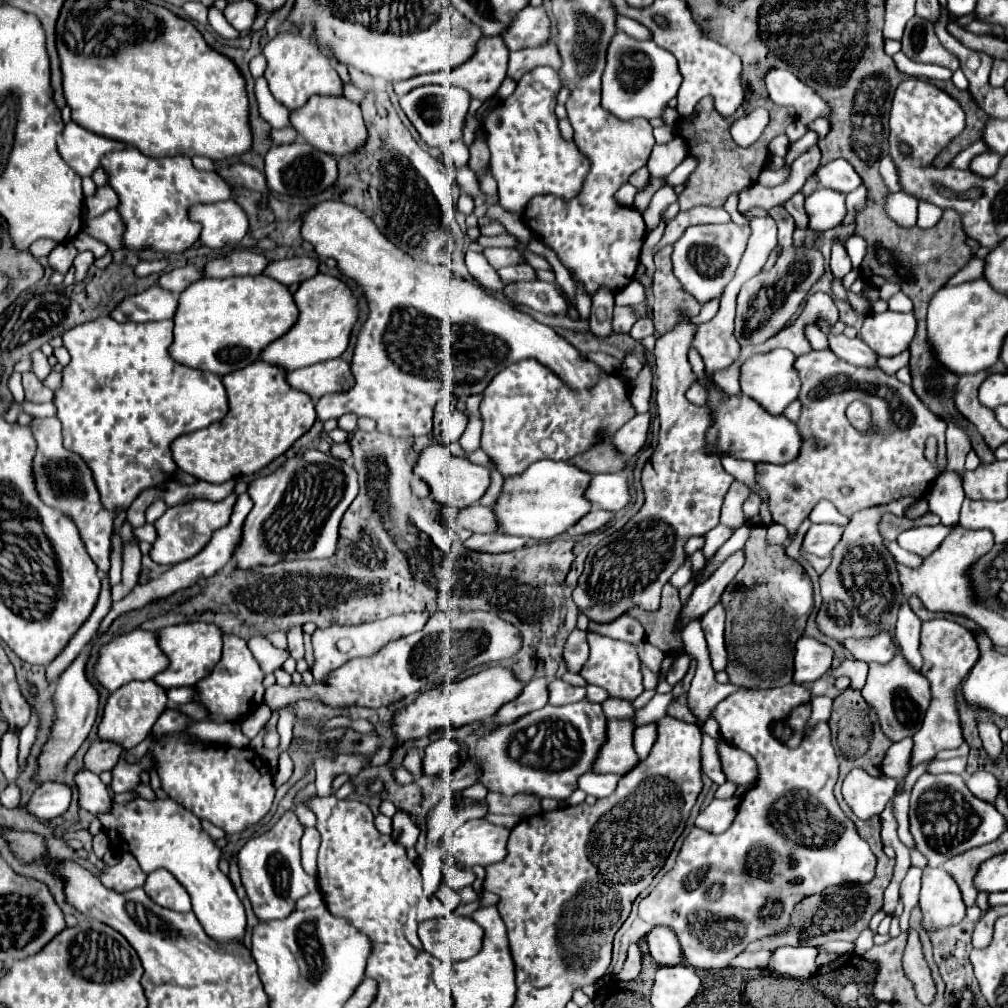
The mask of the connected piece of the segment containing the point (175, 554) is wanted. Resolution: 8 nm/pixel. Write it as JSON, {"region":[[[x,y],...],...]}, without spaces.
{"region":[[[229,495],[227,499],[217,501],[217,503],[213,503],[213,501],[191,501],[187,505],[169,507],[163,513],[163,517],[159,517],[153,523],[157,529],[157,539],[149,551],[151,559],[159,565],[175,565],[175,563],[181,563],[181,561],[197,555],[209,543],[211,535],[229,523],[233,503],[235,503],[235,495]]]}

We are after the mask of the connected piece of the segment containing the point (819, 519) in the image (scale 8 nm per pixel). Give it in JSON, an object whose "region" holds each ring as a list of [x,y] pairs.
{"region":[[[819,501],[813,509],[813,513],[809,513],[809,519],[813,523],[839,523],[839,525],[847,525],[851,519],[841,515],[829,501]]]}

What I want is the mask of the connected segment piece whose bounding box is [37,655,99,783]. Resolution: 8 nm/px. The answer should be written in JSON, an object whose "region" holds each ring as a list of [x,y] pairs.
{"region":[[[79,655],[59,677],[57,685],[55,685],[55,695],[53,695],[53,705],[55,705],[55,713],[57,713],[57,721],[53,725],[51,731],[51,741],[45,745],[43,755],[39,757],[39,773],[37,773],[37,781],[45,783],[45,781],[57,781],[59,773],[63,771],[63,767],[67,765],[67,761],[75,755],[75,751],[81,747],[81,743],[87,739],[89,731],[95,725],[97,719],[97,709],[99,709],[99,691],[95,689],[95,685],[87,679],[85,673],[85,665],[87,665],[89,655]]]}

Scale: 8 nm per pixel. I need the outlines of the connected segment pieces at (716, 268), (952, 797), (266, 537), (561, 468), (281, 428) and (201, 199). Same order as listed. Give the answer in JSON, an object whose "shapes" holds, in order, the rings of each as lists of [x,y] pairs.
{"shapes":[[[[733,221],[724,225],[693,225],[689,227],[679,241],[675,241],[673,249],[673,271],[681,281],[683,289],[687,289],[701,305],[719,299],[727,287],[727,283],[735,277],[741,255],[747,247],[751,235],[751,227],[735,225]]],[[[925,773],[917,779],[911,789],[909,819],[915,845],[923,855],[929,855],[929,865],[941,865],[945,861],[943,855],[953,857],[973,847],[991,843],[1007,829],[1001,813],[991,803],[977,799],[967,789],[963,777],[953,773]]],[[[317,449],[287,459],[267,477],[253,479],[247,487],[247,495],[255,505],[245,519],[241,539],[233,553],[235,567],[253,569],[257,565],[327,559],[335,555],[341,517],[357,497],[357,491],[359,483],[355,469]]],[[[549,459],[533,463],[521,477],[509,477],[503,485],[503,495],[495,503],[501,531],[535,541],[547,541],[565,533],[591,511],[591,503],[585,499],[591,479],[591,473],[569,463]]],[[[257,361],[237,373],[225,375],[223,385],[229,397],[227,417],[205,429],[181,435],[171,445],[177,467],[197,479],[223,483],[237,475],[245,475],[245,465],[247,475],[257,473],[283,455],[317,419],[313,399],[287,383],[287,371],[283,367]]],[[[127,145],[123,151],[111,151],[107,157],[101,161],[101,167],[107,173],[107,185],[115,189],[119,195],[119,205],[117,211],[121,215],[121,221],[125,225],[123,231],[123,245],[127,251],[153,251],[153,253],[183,253],[185,249],[193,247],[193,243],[199,237],[201,225],[193,225],[187,219],[187,209],[189,205],[195,203],[217,203],[223,199],[231,197],[231,189],[227,183],[217,175],[217,173],[201,173],[193,169],[191,159],[187,157],[165,157],[165,159],[149,159],[145,157],[137,147]]]]}

